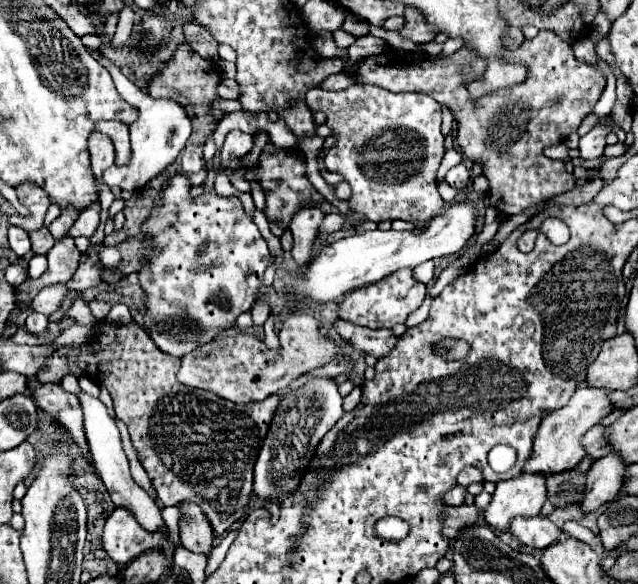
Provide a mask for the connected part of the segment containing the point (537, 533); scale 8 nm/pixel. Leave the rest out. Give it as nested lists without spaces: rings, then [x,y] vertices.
[[[545,516],[517,518],[509,530],[519,542],[535,550],[543,550],[561,538],[561,530]]]

